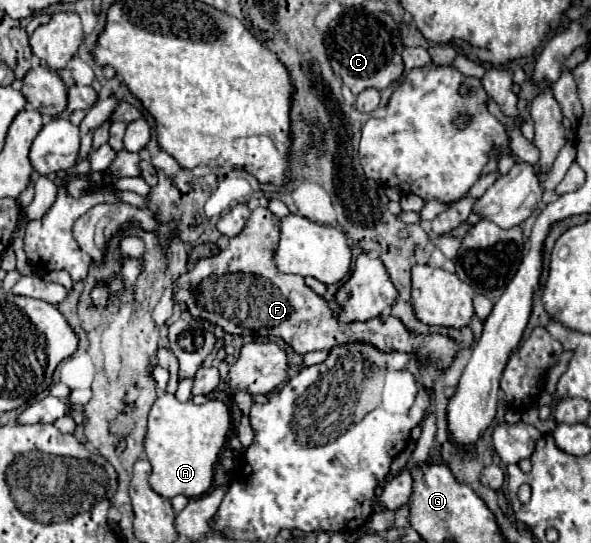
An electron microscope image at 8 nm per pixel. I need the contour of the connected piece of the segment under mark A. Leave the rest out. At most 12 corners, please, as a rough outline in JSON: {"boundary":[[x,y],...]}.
{"boundary":[[160,395],[144,451],[172,499],[212,485],[230,433],[222,401]]}

